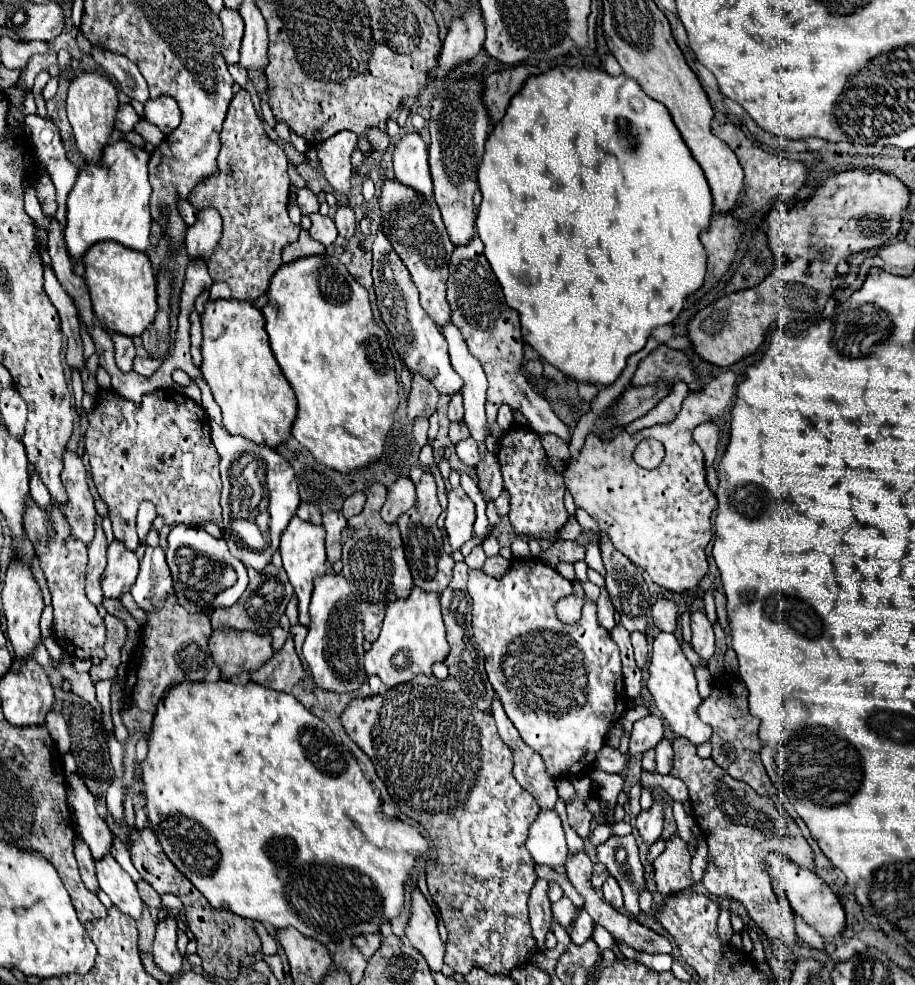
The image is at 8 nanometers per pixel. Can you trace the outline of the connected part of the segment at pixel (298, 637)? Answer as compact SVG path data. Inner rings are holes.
M301 624L291 626L291 638L293 638L293 642L295 642L295 650L297 650L297 654L299 654L301 660L303 660L303 656L301 656L301 644L303 644L303 640L305 640L305 636L307 636L307 628L305 628L305 626L301 626Z

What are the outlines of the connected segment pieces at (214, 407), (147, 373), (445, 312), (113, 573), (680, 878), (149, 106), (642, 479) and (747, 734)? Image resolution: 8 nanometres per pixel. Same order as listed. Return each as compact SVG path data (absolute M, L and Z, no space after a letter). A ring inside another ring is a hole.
M196 378L194 382L201 390L201 406L204 408L208 418L214 420L220 426L223 426L221 409L218 404L213 400L213 396L208 384L205 380Z
M137 356L135 362L133 362L133 372L137 372L143 378L151 378L157 372L159 366L161 366L161 360L157 360L157 358L141 358L141 356Z
M385 180L381 184L379 210L381 210L381 228L389 238L389 242L393 244L393 250L397 252L397 256L407 266L411 280L419 290L423 310L439 326L447 324L451 320L451 314L449 314L451 310L445 300L445 282L449 276L449 256L455 246L447 236L447 230L443 226L435 200L425 200L425 196L413 192L413 188L397 180Z
M113 540L107 548L107 568L103 572L103 596L105 598L119 598L121 594L129 592L133 580L139 572L139 560L133 550L127 550L125 544Z
M679 836L669 838L665 852L661 852L653 862L659 894L669 896L673 892L689 890L695 884L689 866L691 866L689 844L683 842Z
M159 96L157 100L145 102L145 118L155 124L165 136L169 136L181 122L181 112L171 96Z
M723 372L703 392L691 392L671 424L643 428L633 436L621 432L611 440L589 434L579 456L571 456L559 472L575 504L599 522L615 548L671 592L695 588L707 574L705 546L713 538L711 514L717 498L707 486L703 452L691 434L697 424L721 418L731 406L733 392L735 374ZM645 438L655 438L665 446L665 458L655 470L645 470L633 460L635 446Z
M725 670L717 678L713 678L711 694L707 698L703 698L703 702L699 706L699 718L713 728L713 734L709 740L713 746L713 754L711 754L713 762L719 764L735 780L749 784L757 794L773 792L771 788L775 788L775 786L759 760L759 750L761 750L759 736L757 736L759 718L749 714L747 692L743 690L741 680L735 672Z

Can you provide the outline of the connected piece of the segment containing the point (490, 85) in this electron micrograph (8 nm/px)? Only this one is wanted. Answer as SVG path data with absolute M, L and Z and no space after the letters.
M517 64L511 66L503 72L491 74L485 80L485 106L491 114L491 122L499 122L501 116L505 114L505 108L509 106L509 100L515 92L519 92L521 84L527 80L527 76L533 74L533 66L525 66L525 64Z

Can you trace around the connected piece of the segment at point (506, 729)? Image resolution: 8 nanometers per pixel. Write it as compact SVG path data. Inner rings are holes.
M493 696L493 706L491 706L491 714L497 722L497 730L499 736L503 738L503 742L511 748L513 758L515 758L515 768L513 774L517 778L517 782L529 792L533 794L533 798L539 802L541 808L555 808L557 802L557 790L555 790L555 780L549 778L549 774L545 772L545 764L541 760L541 756L537 752L533 752L519 736L517 728L513 726L513 722L507 718L499 696Z

